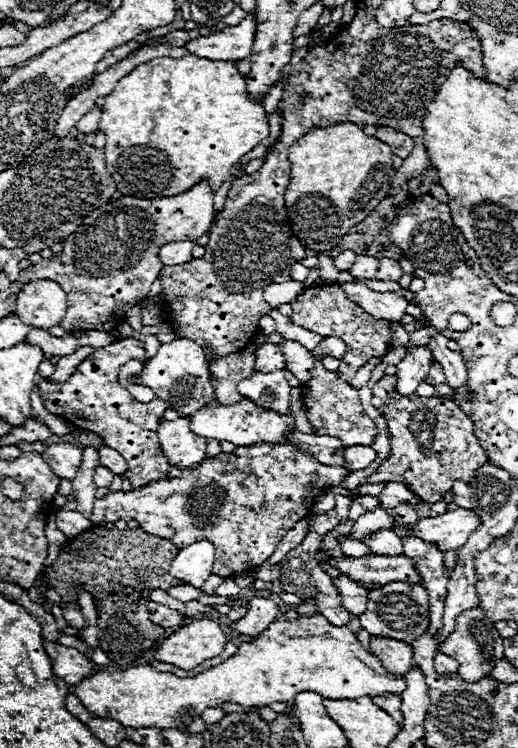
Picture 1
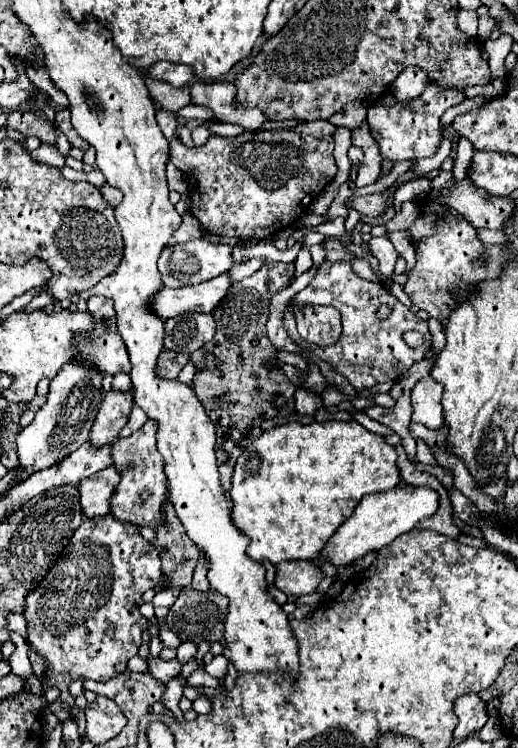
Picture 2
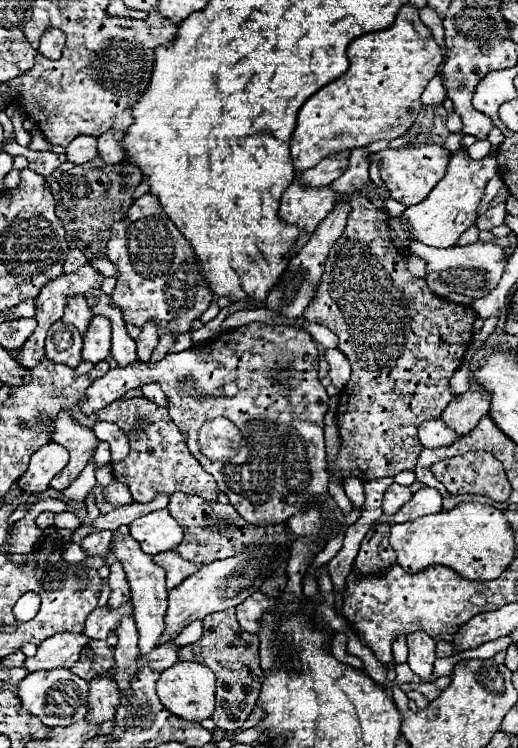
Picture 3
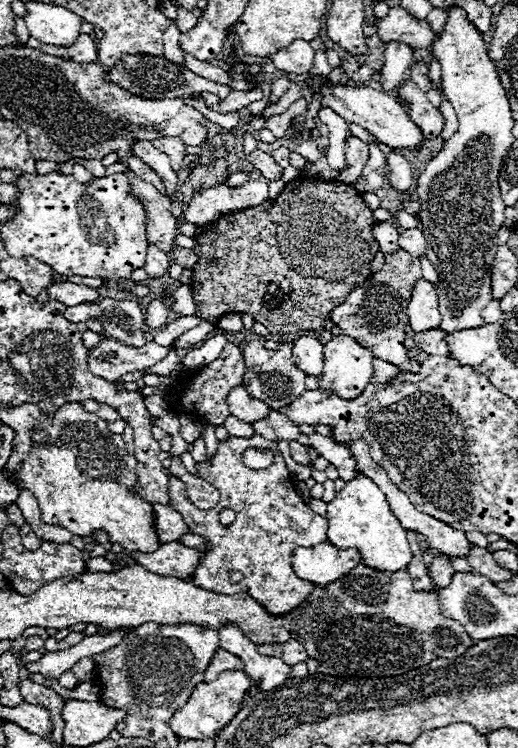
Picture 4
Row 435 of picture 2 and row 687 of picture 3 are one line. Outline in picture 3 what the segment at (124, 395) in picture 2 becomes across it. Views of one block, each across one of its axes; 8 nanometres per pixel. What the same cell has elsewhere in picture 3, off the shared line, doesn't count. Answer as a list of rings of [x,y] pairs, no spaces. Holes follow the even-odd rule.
[[[102,674],[100,678],[94,678],[90,680],[90,694],[88,694],[88,722],[96,722],[96,724],[102,724],[106,720],[112,720],[116,710],[118,710],[118,704],[120,702],[120,690],[118,690],[118,684]]]

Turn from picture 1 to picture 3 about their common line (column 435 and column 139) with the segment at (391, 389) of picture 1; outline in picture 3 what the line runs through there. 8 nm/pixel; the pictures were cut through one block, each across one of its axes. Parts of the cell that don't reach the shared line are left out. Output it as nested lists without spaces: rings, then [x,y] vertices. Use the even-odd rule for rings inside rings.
[[[118,398],[98,412],[98,420],[116,424],[130,440],[130,452],[124,460],[112,466],[114,478],[126,484],[132,492],[134,502],[152,502],[158,494],[196,494],[204,500],[216,502],[220,488],[216,480],[204,472],[204,468],[196,462],[196,458],[188,452],[186,440],[180,434],[178,426],[170,420],[168,408],[156,406],[146,398]]]

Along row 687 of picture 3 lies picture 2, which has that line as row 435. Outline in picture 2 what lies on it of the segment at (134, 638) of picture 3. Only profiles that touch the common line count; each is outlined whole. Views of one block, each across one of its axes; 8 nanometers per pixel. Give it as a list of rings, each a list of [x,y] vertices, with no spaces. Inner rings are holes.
[[[134,406],[132,412],[130,412],[130,418],[128,418],[128,424],[120,430],[120,438],[128,438],[132,432],[136,432],[144,422],[148,420],[148,416],[144,414],[144,410],[140,406]]]

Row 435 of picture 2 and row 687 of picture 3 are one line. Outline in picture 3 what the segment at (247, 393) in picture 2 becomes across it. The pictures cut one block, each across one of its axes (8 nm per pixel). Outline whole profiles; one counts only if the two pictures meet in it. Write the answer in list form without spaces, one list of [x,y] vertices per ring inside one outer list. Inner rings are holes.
[[[228,608],[224,612],[214,612],[204,618],[204,636],[190,646],[180,650],[182,662],[198,662],[208,666],[216,674],[216,708],[210,716],[220,730],[236,730],[252,712],[260,694],[260,658],[258,658],[258,638],[244,632],[236,620],[236,610]]]

